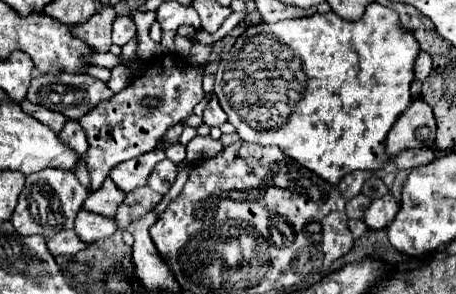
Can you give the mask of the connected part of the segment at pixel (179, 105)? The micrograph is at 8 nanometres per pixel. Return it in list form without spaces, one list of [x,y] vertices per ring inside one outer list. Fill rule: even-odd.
[[[161,55],[153,59],[151,69],[129,83],[119,95],[113,95],[107,101],[101,101],[91,113],[79,119],[81,127],[87,133],[89,149],[85,153],[87,171],[91,177],[91,191],[99,189],[107,179],[109,171],[133,157],[139,157],[147,151],[153,151],[163,137],[163,133],[177,121],[193,113],[193,107],[203,99],[203,69],[181,69],[175,65],[173,55]],[[149,95],[157,99],[155,107],[143,105],[141,99]]]

